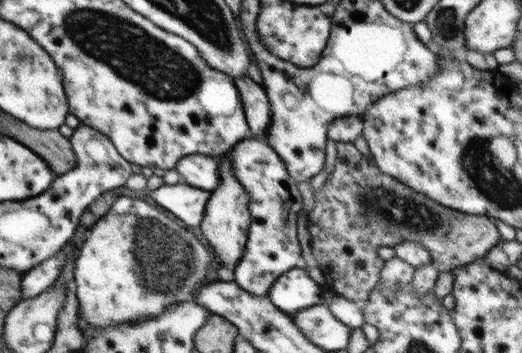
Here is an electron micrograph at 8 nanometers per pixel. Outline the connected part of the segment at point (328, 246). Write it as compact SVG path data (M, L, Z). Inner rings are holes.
M339 141L336 142L337 145L337 159L335 160L335 167L333 172L330 173L326 180L326 183L320 187L320 190L314 192L315 197L315 207L308 213L309 226L308 231L311 235L311 246L313 253L317 251L323 251L325 258L318 259L318 262L322 265L322 269L329 269L329 275L333 278L333 289L335 289L336 295L347 305L348 304L363 304L370 298L370 292L376 287L376 284L380 279L380 271L384 266L384 260L380 258L377 253L380 247L395 247L398 243L410 239L411 241L418 241L429 253L430 258L434 262L434 266L440 272L450 272L453 271L455 267L460 265L465 265L471 263L478 258L483 259L484 255L492 248L495 247L499 242L500 233L495 225L495 220L491 219L485 215L471 215L463 213L462 211L457 211L434 202L428 195L424 193L419 193L418 191L412 190L411 187L407 187L404 183L401 183L398 179L393 176L383 173L369 158L365 158L352 144L351 141Z

